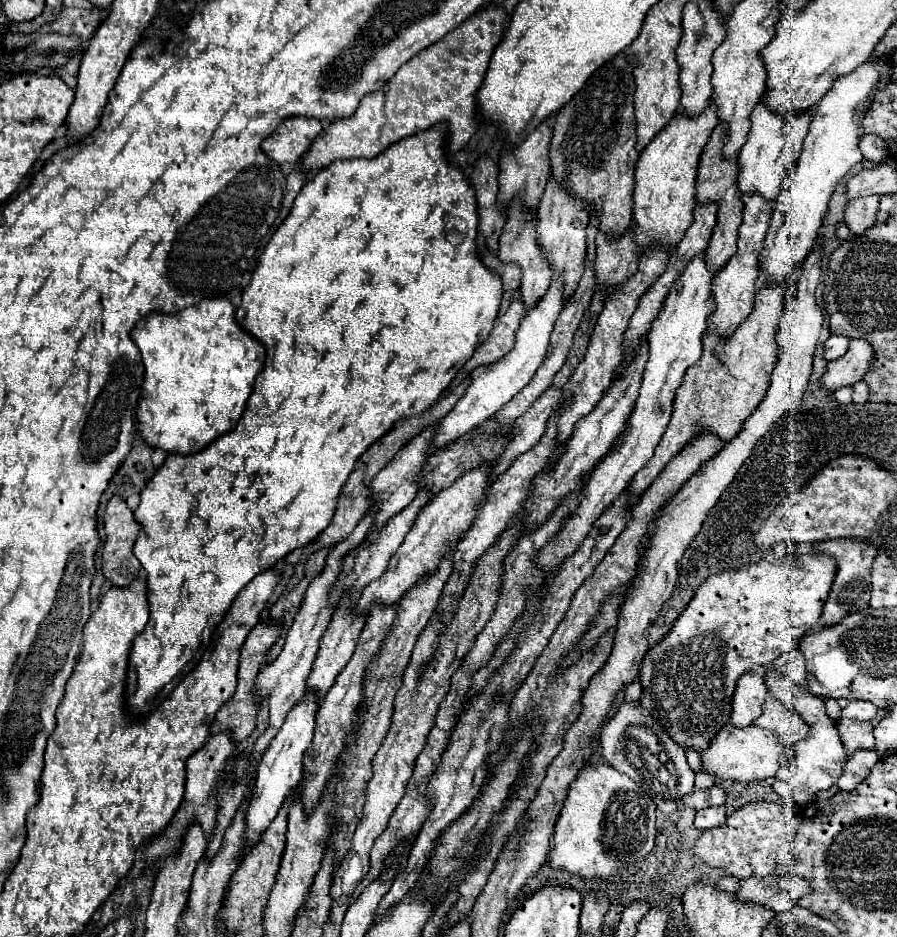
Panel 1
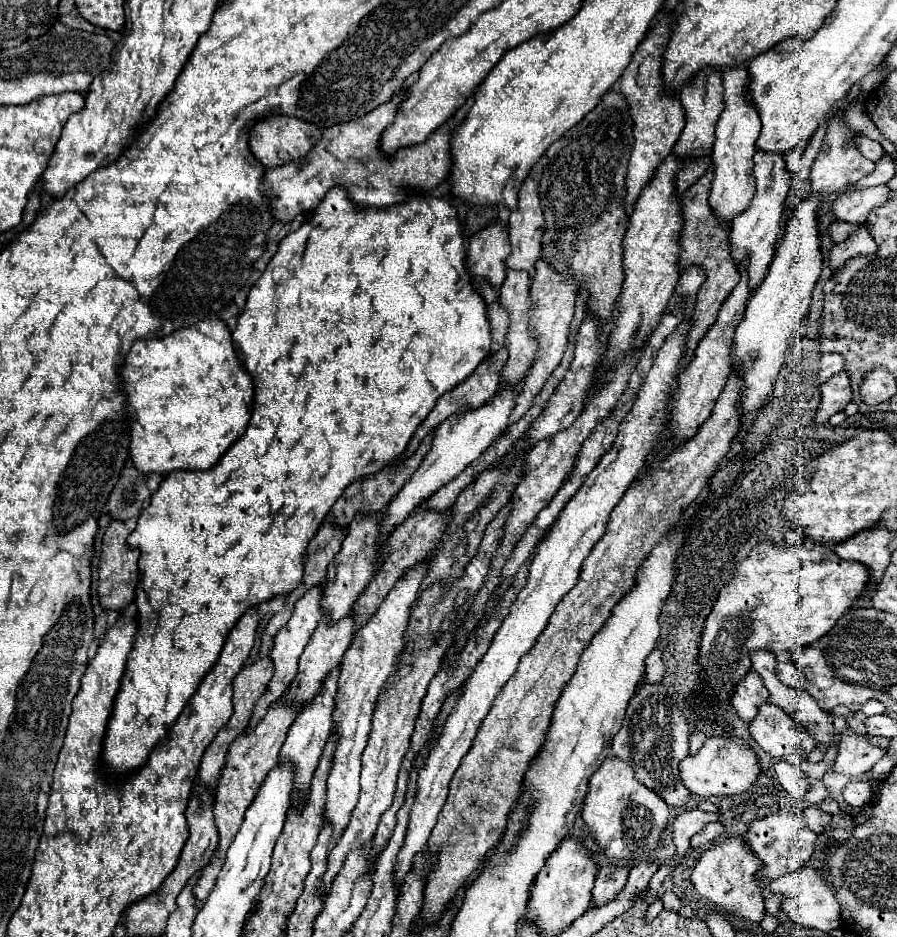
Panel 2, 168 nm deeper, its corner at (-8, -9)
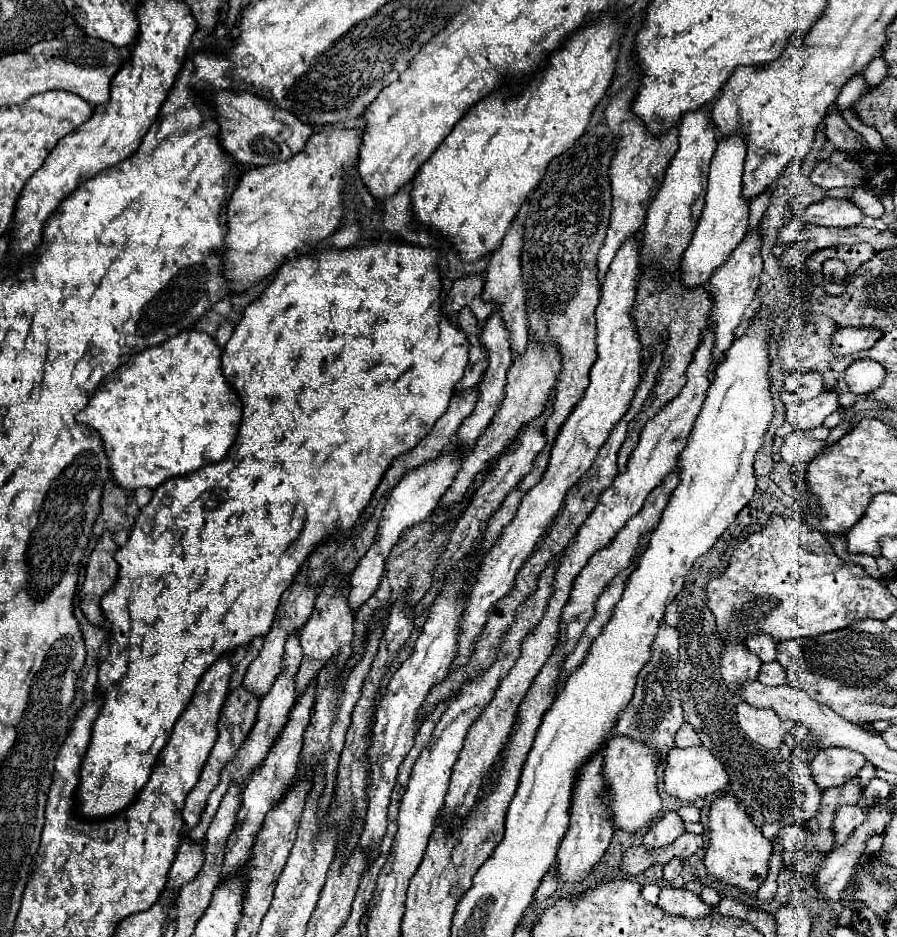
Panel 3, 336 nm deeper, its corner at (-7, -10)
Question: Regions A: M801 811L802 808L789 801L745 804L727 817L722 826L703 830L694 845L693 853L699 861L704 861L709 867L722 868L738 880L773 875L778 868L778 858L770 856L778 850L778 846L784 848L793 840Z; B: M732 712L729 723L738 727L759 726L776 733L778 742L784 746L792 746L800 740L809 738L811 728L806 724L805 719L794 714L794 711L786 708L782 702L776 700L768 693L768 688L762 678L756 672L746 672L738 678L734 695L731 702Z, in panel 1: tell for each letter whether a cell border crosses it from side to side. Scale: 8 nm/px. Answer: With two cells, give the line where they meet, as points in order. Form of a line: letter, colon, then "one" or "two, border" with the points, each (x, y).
A: one
B: two, border (768, 694), (763, 700), (761, 714), (752, 723), (753, 725)

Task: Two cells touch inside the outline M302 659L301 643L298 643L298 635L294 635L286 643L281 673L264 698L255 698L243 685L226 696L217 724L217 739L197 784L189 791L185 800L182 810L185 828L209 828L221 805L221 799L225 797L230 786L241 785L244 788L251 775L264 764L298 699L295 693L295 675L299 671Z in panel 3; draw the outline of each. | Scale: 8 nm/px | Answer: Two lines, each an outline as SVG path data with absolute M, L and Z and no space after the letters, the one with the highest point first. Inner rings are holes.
M294 635L286 643L281 673L275 679L275 683L273 683L273 687L270 688L269 693L260 699L256 722L248 734L248 739L245 739L243 747L240 748L240 751L237 751L236 759L233 759L232 763L228 763L224 771L222 771L220 785L217 785L216 789L212 791L205 811L201 813L200 824L197 824L196 828L209 828L215 813L217 813L221 805L221 799L225 797L230 786L241 785L244 788L248 780L250 780L251 775L256 773L261 764L264 764L265 758L267 758L269 751L272 751L273 744L276 744L276 740L280 736L281 731L283 731L285 724L287 724L287 720L289 720L289 713L293 709L296 699L298 699L295 693L295 675L299 671L302 659L303 651L301 643L298 643L298 635Z
M240 685L239 688L234 689L226 696L217 724L217 739L201 771L197 784L189 791L185 800L182 810L185 828L192 829L200 824L201 813L205 811L212 791L216 789L217 785L220 785L222 771L224 771L228 763L232 763L233 759L236 759L237 751L240 751L240 748L243 747L245 739L248 739L248 734L255 725L259 703L260 699L247 692L243 685Z

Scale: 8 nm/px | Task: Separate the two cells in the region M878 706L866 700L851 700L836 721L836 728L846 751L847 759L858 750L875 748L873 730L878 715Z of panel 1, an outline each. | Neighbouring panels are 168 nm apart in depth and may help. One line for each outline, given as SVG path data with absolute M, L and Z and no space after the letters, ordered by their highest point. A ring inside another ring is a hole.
M851 700L841 712L841 718L850 718L854 721L873 721L876 722L878 715L878 706L866 700Z
M839 718L836 728L846 751L847 759L858 750L872 750L875 748L873 730L876 722L854 721L850 718Z

